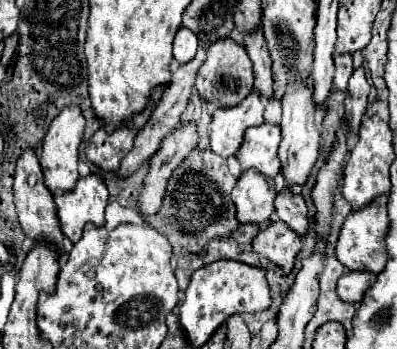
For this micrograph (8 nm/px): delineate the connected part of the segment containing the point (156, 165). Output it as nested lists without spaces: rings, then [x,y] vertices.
[[[194,124],[178,126],[174,132],[170,132],[162,140],[162,146],[154,154],[150,172],[144,180],[144,190],[138,198],[142,214],[156,214],[156,210],[162,204],[166,182],[168,182],[172,170],[190,154],[192,148],[196,148],[196,142],[198,142],[198,136],[196,136]]]

